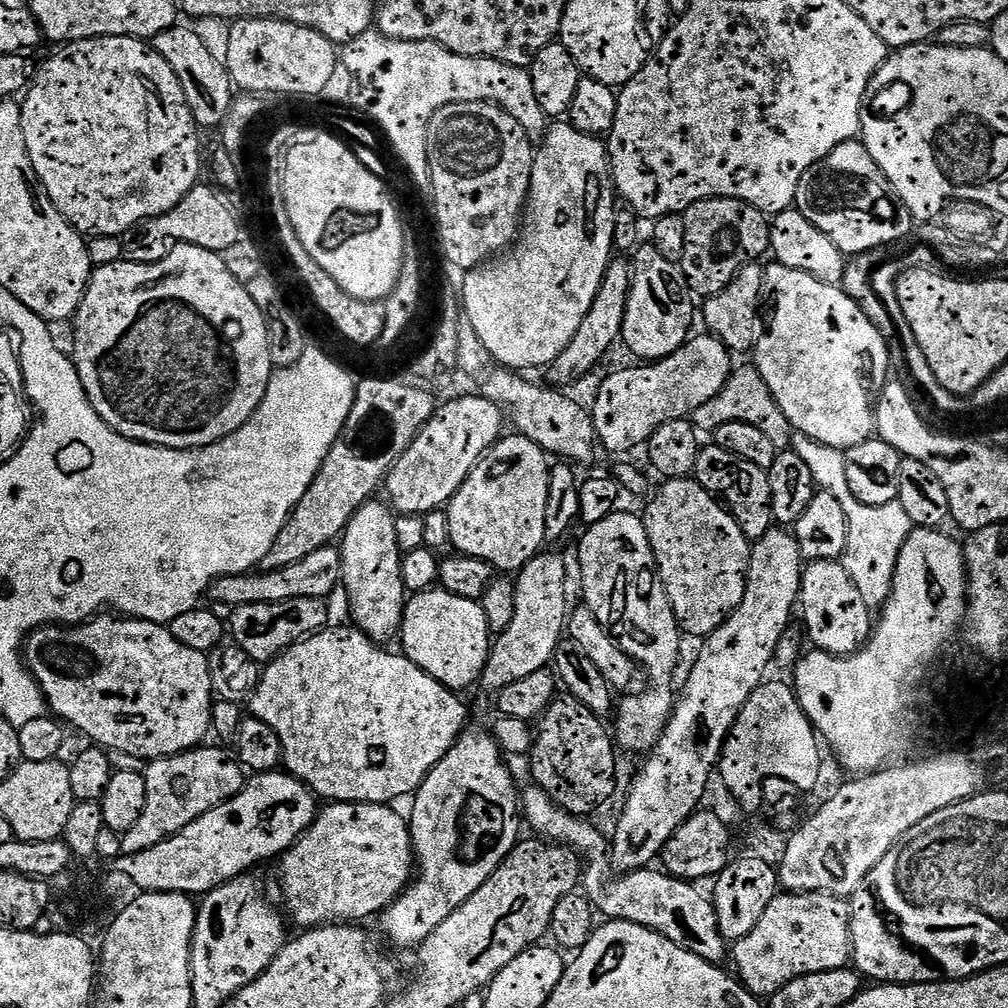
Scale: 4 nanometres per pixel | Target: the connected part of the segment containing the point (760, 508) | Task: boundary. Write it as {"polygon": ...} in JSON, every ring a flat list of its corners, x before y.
{"polygon":[[712,442,709,448,708,445,701,447,694,478,707,492,723,501,749,541,760,540,774,527,770,478,768,472,754,466,754,462,746,462,746,458,738,458,738,454,730,454,730,450,722,450]]}

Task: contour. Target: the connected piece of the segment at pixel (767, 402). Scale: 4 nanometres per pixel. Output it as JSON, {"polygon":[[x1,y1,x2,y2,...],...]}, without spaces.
{"polygon":[[752,364,742,367,739,365,733,371,725,389,703,404,701,408,696,409,690,419,697,431,702,434,705,434,704,432,714,434,726,422,748,422,752,426,758,426,774,444,778,452,789,451,794,439,792,423,773,402,760,372]]}

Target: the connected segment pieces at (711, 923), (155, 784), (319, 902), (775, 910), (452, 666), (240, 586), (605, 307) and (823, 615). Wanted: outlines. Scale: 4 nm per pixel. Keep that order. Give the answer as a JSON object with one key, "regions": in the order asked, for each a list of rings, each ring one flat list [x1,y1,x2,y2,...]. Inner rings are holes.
{"regions":[[[649,866,613,879,613,884,607,885,608,893,600,904,605,917,641,924,656,932,669,932,684,947,698,954,698,958,717,966,723,965,726,941,718,926,715,903,709,897,707,900,696,889,699,887,695,883,673,878,663,870,655,872,654,869]],[[201,746,193,748,190,752,179,752,177,756,164,756,160,760,151,761,143,769,146,782,146,806,142,810,142,818,134,822,129,832,123,833,122,848,125,853,141,852,150,850,150,846,158,846,158,842,169,840,171,836,194,823,199,816,206,814,211,808,217,808,224,801,232,799,240,791,242,787,241,765,231,755,228,757,222,749,208,747]],[[332,802,327,805,328,809,321,811,319,815,317,815,316,819,312,821,312,825,309,826,305,830,303,834,299,836,299,838,296,839,294,843,292,843,291,848,288,849,287,852,285,852,282,856,279,857,278,865,280,864,280,884,282,887,284,887,284,904,286,907,288,907,287,915,290,917,292,915,292,920,294,923,297,924,300,928,308,928,304,930,315,930,321,926,328,926,331,925,333,922,356,922,352,920,364,920,367,918,367,916,375,917,377,914,385,911,387,909,388,905,392,903,393,900,396,899,397,896,400,895,401,892,404,891,405,888,408,887,410,881,413,879,414,876,414,853,412,850,412,833,410,831,410,824,407,819,404,820,402,817,399,816,398,813,395,812,395,807,386,805,386,804,354,804,351,802]],[[778,894,770,902,766,914,754,926,754,930,741,940,735,941,736,968,745,988,757,998,770,998,782,986,794,982,794,978,806,974,818,974,826,970,838,970,849,963,852,955,852,940,846,940,846,929,850,927,850,912,843,899,825,894]],[[433,586,417,592,404,605,403,655,426,674,453,690,468,688,481,679,488,663,490,633,484,605,479,600,458,597,444,587],[489,639,489,640,488,640]],[[329,546,315,550,297,564,275,569,272,572,222,576,212,582,212,587,206,593,207,599,212,599,213,605,221,604,222,607,228,608,227,610,235,610,247,604,273,604,299,596,315,600,328,598,342,580,342,556,337,549,336,552,334,549,335,547]],[[613,259,609,263,608,273,602,278,598,294,594,298,578,334,574,334,570,346,566,346,566,350,553,359,556,361,553,362,552,369,548,372,549,381,547,380,547,383,549,385,564,386,560,384,582,375,583,372,590,371,611,350,612,343,621,339,624,331,624,311,631,285,632,270,629,261]],[[813,560,805,567,799,603,804,608,808,636,821,652,847,654,858,652,874,631,874,612,866,606,854,578,840,560]]]}

